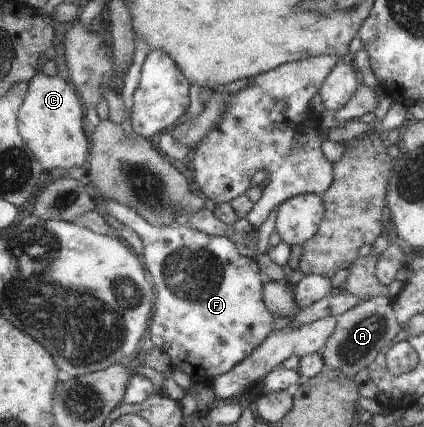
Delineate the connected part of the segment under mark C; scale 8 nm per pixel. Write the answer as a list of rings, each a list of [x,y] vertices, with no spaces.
[[[37,73],[28,85],[17,116],[22,140],[43,170],[67,169],[82,176],[82,165],[88,159],[90,144],[83,127],[85,108],[80,105],[75,87],[58,75],[50,77],[42,73]]]

